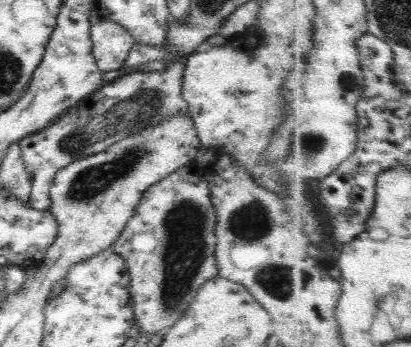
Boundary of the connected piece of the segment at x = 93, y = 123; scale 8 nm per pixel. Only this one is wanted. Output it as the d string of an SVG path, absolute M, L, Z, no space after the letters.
M177 59L170 62L170 67L162 71L132 71L119 76L111 82L104 83L98 90L91 92L84 99L78 101L68 113L54 121L47 130L42 129L32 135L21 138L18 142L22 159L27 171L31 176L31 187L29 190L29 206L36 210L43 211L50 208L51 200L49 190L51 180L57 170L76 161L84 160L87 156L104 152L111 144L136 134L149 126L154 126L171 116L182 116L187 114L188 103L182 96L182 79L185 74L184 59Z

